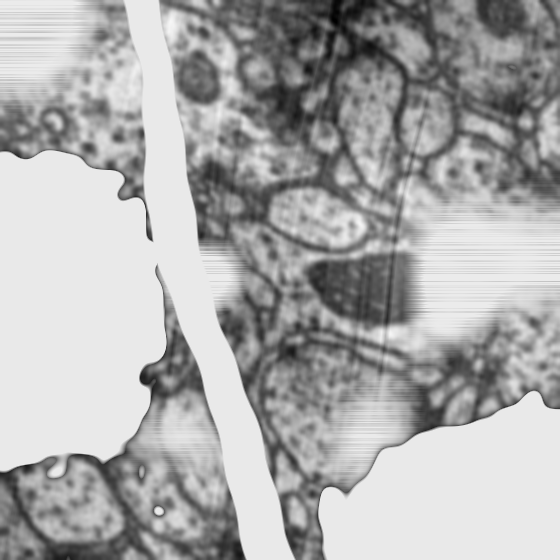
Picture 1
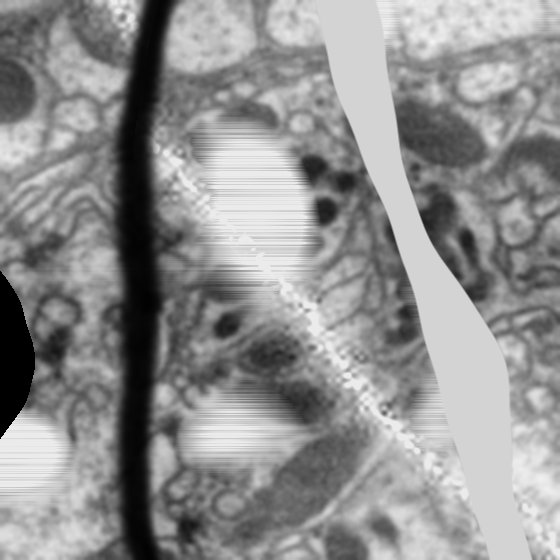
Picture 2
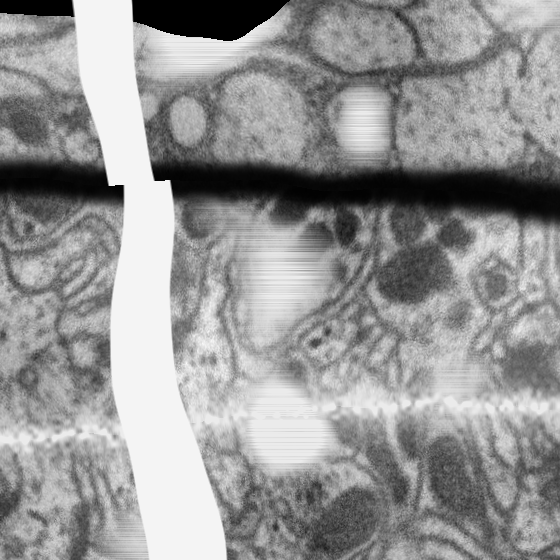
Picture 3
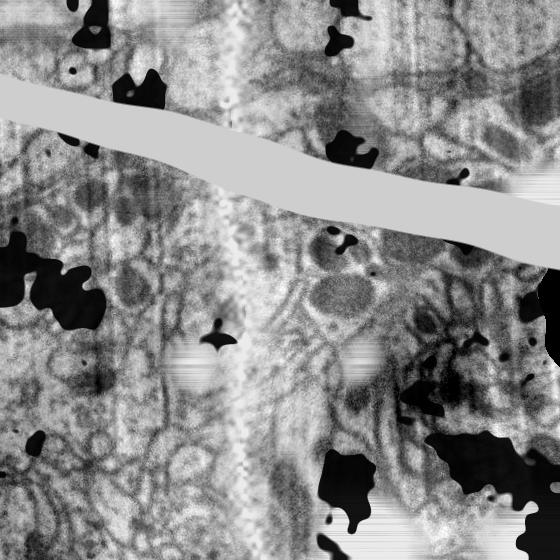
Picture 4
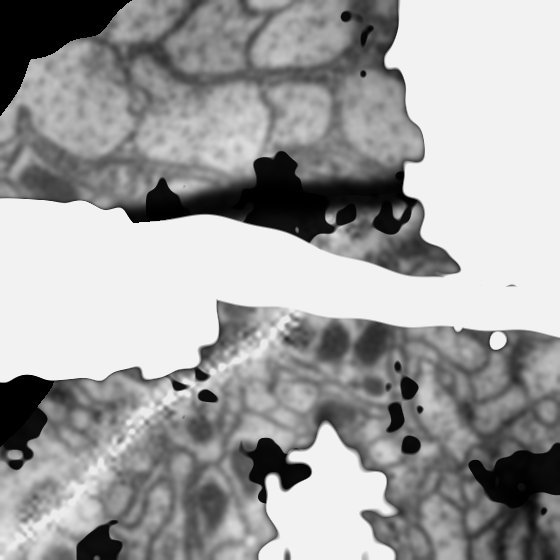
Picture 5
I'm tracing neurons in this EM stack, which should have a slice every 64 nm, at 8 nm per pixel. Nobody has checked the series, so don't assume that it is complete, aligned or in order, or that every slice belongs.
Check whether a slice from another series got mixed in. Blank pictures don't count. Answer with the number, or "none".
1

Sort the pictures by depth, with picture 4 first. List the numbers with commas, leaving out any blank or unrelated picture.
4, 3, 5, 2

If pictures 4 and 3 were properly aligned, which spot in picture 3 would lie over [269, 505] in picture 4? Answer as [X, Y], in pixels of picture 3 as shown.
[369, 478]

